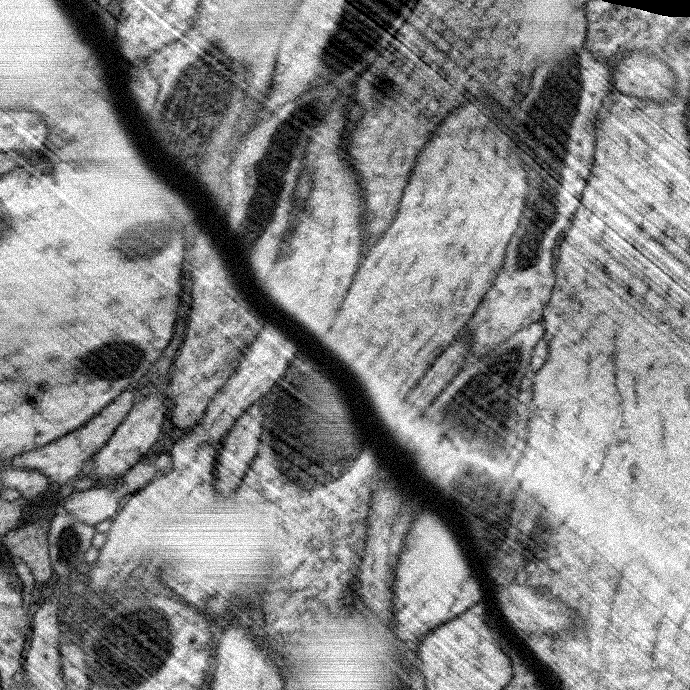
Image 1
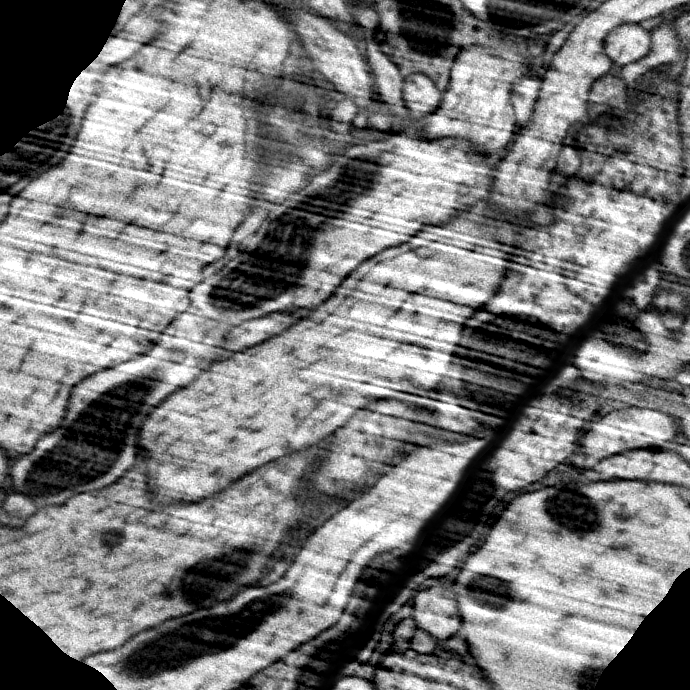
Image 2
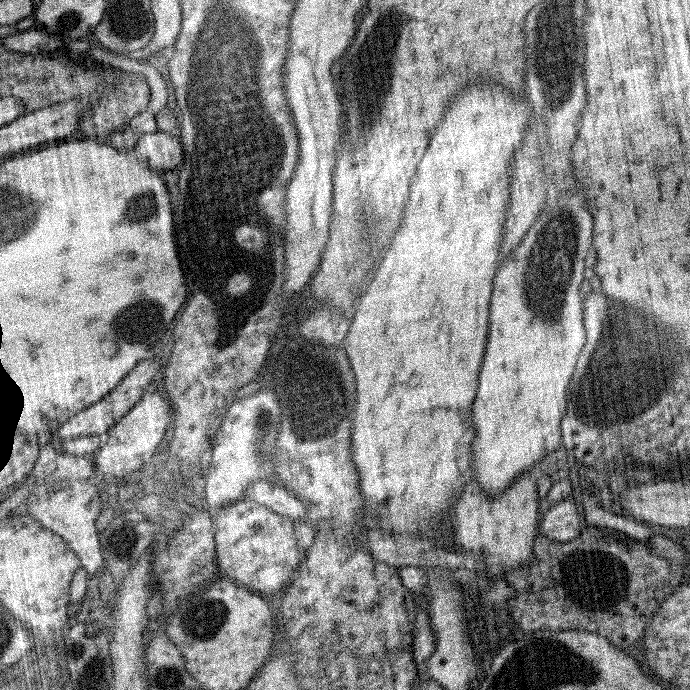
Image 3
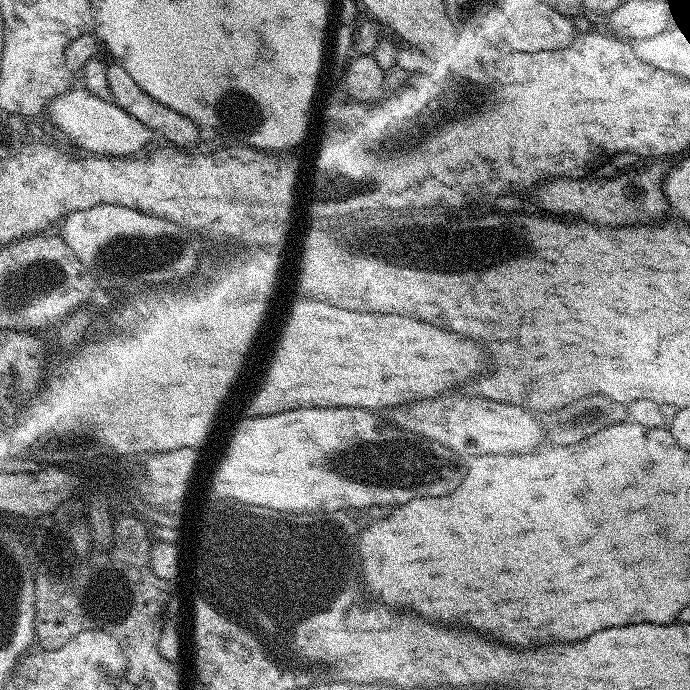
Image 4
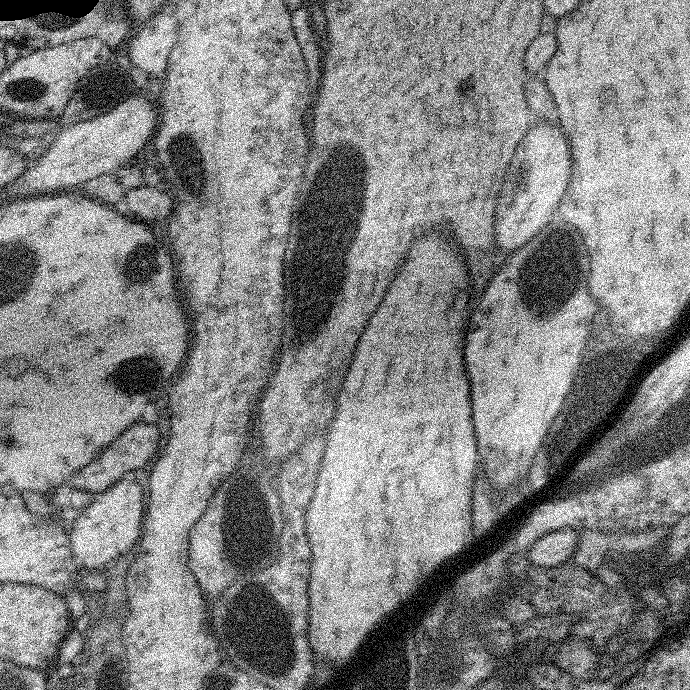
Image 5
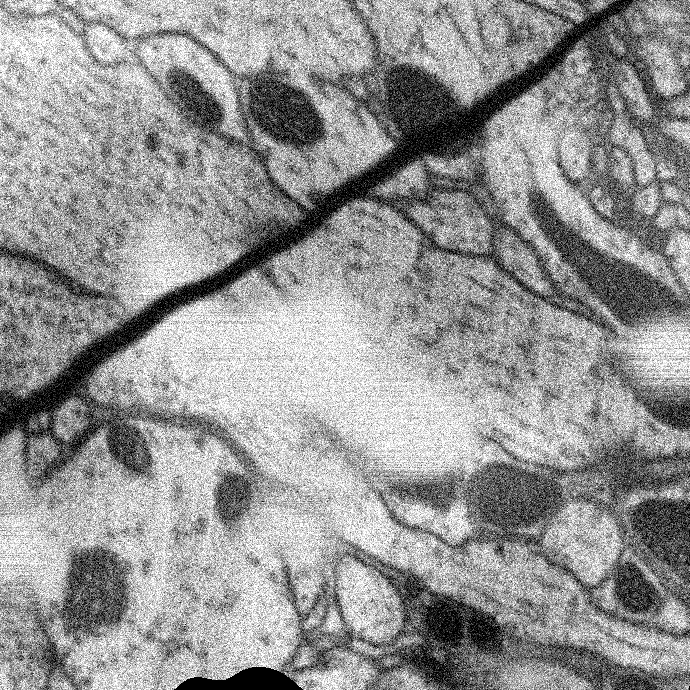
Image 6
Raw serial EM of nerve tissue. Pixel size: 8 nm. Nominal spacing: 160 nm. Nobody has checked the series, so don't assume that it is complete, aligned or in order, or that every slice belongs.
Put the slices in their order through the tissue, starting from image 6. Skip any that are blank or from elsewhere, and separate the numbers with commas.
6, 5, 4, 3, 2, 1

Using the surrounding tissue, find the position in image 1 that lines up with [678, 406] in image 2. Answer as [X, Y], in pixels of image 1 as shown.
[93, 509]

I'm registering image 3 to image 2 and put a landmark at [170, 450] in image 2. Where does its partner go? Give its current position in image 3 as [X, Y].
[498, 94]

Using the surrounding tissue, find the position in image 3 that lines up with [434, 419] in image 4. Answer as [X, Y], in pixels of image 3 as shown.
[523, 182]

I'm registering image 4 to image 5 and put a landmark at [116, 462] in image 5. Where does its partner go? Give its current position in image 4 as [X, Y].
[151, 119]

